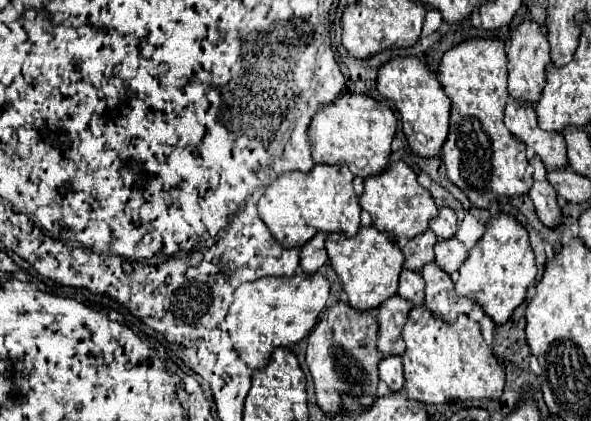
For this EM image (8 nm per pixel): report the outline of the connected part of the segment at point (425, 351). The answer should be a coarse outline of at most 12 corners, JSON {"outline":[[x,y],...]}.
{"outline":[[413,307],[405,395],[497,399],[505,373],[479,323]]}

